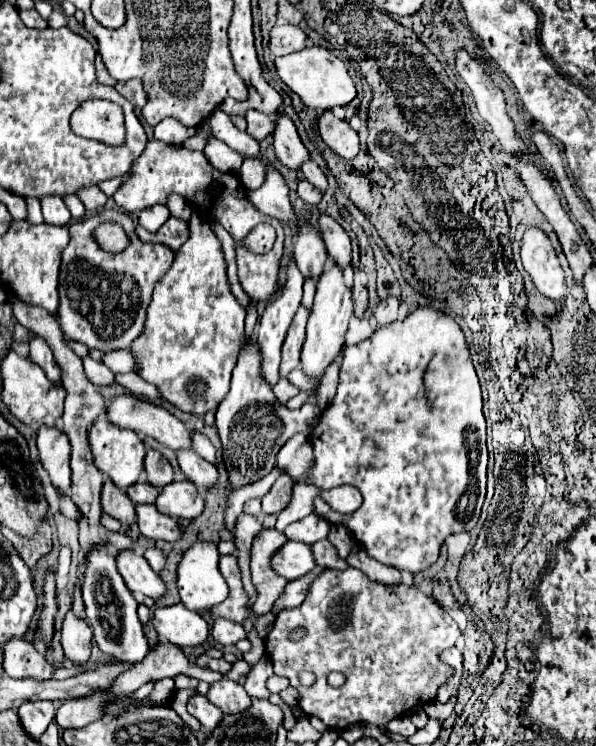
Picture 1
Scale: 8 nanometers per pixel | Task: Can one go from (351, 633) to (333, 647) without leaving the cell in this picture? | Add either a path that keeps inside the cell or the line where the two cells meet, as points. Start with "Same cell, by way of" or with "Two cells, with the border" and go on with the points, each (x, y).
Same cell, by way of (338, 636)

